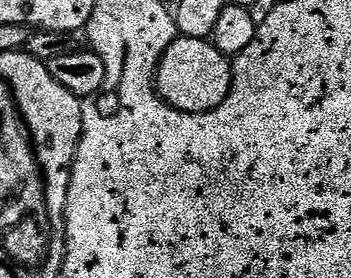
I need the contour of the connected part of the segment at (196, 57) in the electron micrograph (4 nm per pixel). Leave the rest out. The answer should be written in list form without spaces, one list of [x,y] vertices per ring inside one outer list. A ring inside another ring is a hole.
[[[179,35],[158,63],[156,87],[171,108],[181,112],[212,112],[228,98],[234,81],[231,57],[224,55],[209,39],[197,40]]]

